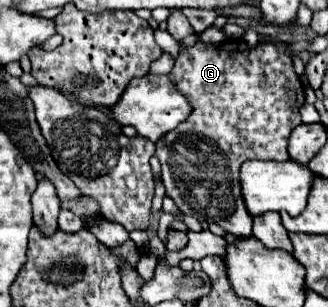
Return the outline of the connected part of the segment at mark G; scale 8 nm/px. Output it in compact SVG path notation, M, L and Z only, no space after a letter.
M228 40L224 44L198 42L192 48L180 48L180 56L168 78L178 92L184 92L192 104L192 114L156 142L166 194L176 202L180 212L192 214L200 222L216 224L232 236L252 236L252 216L244 208L238 170L246 160L288 160L286 144L290 132L302 122L300 106L304 96L304 86L294 72L292 58L280 54L272 42L262 42L254 48L244 40Z

